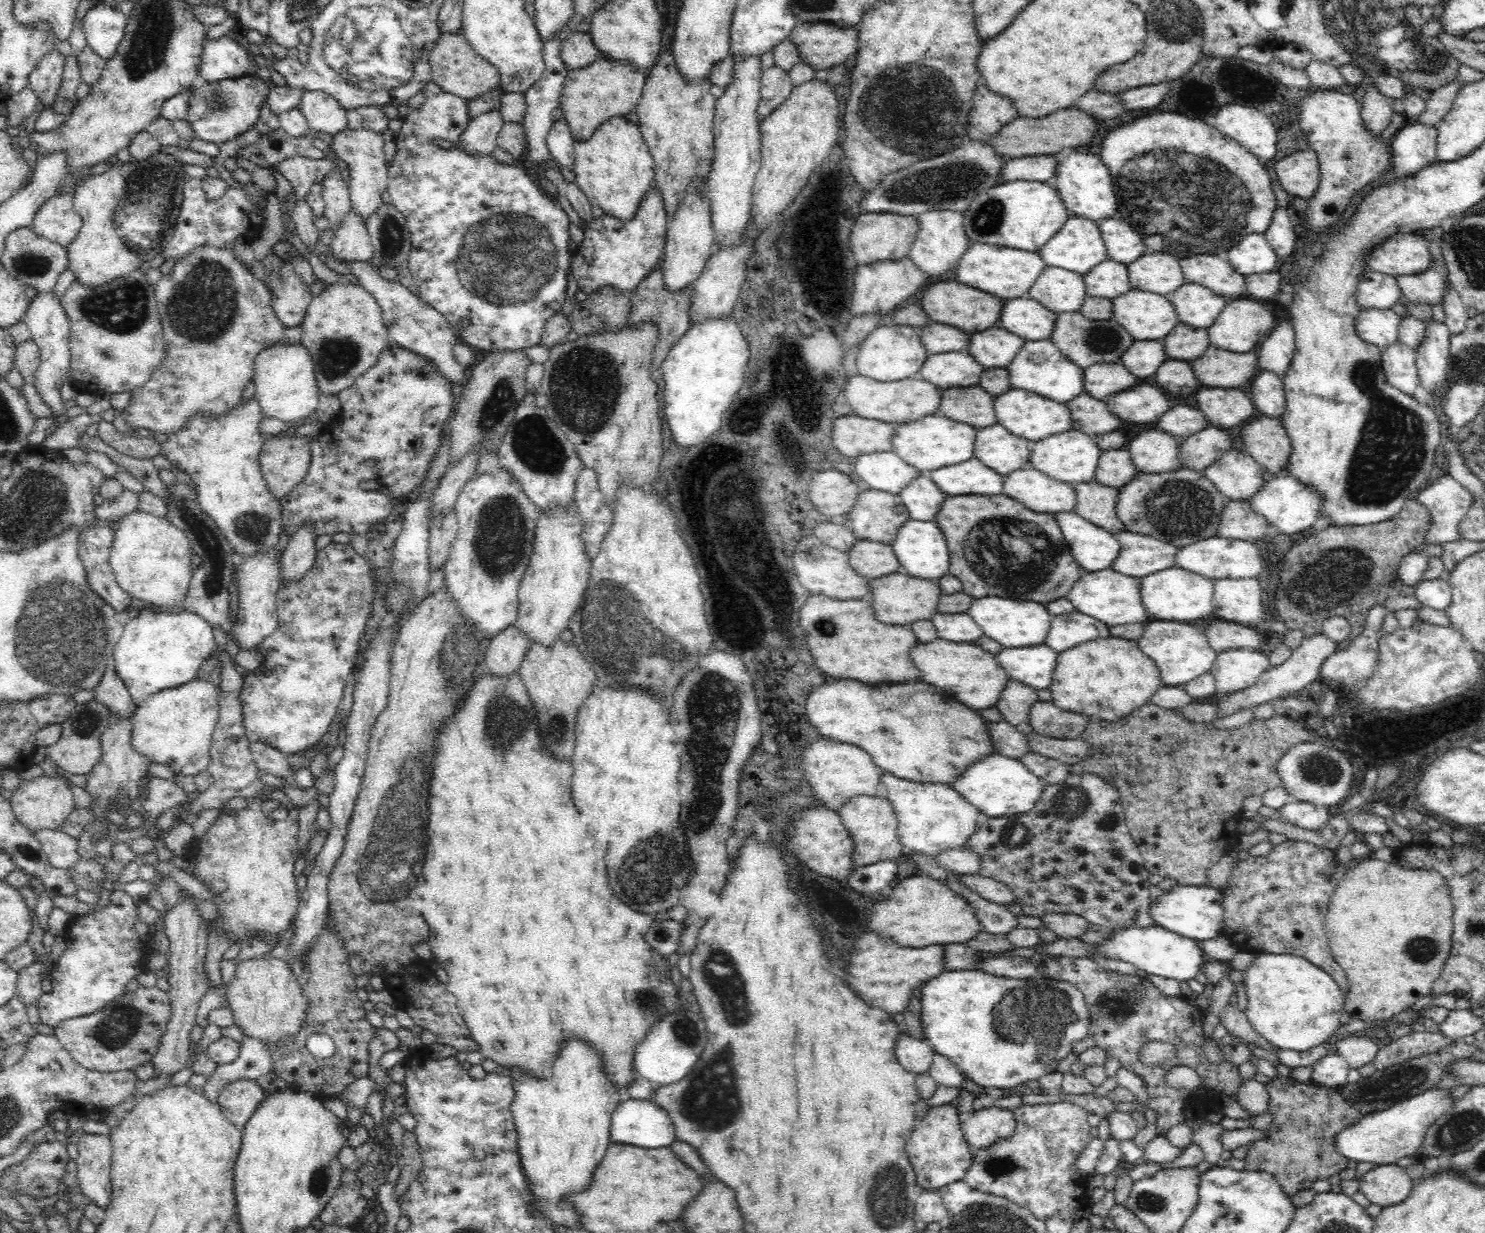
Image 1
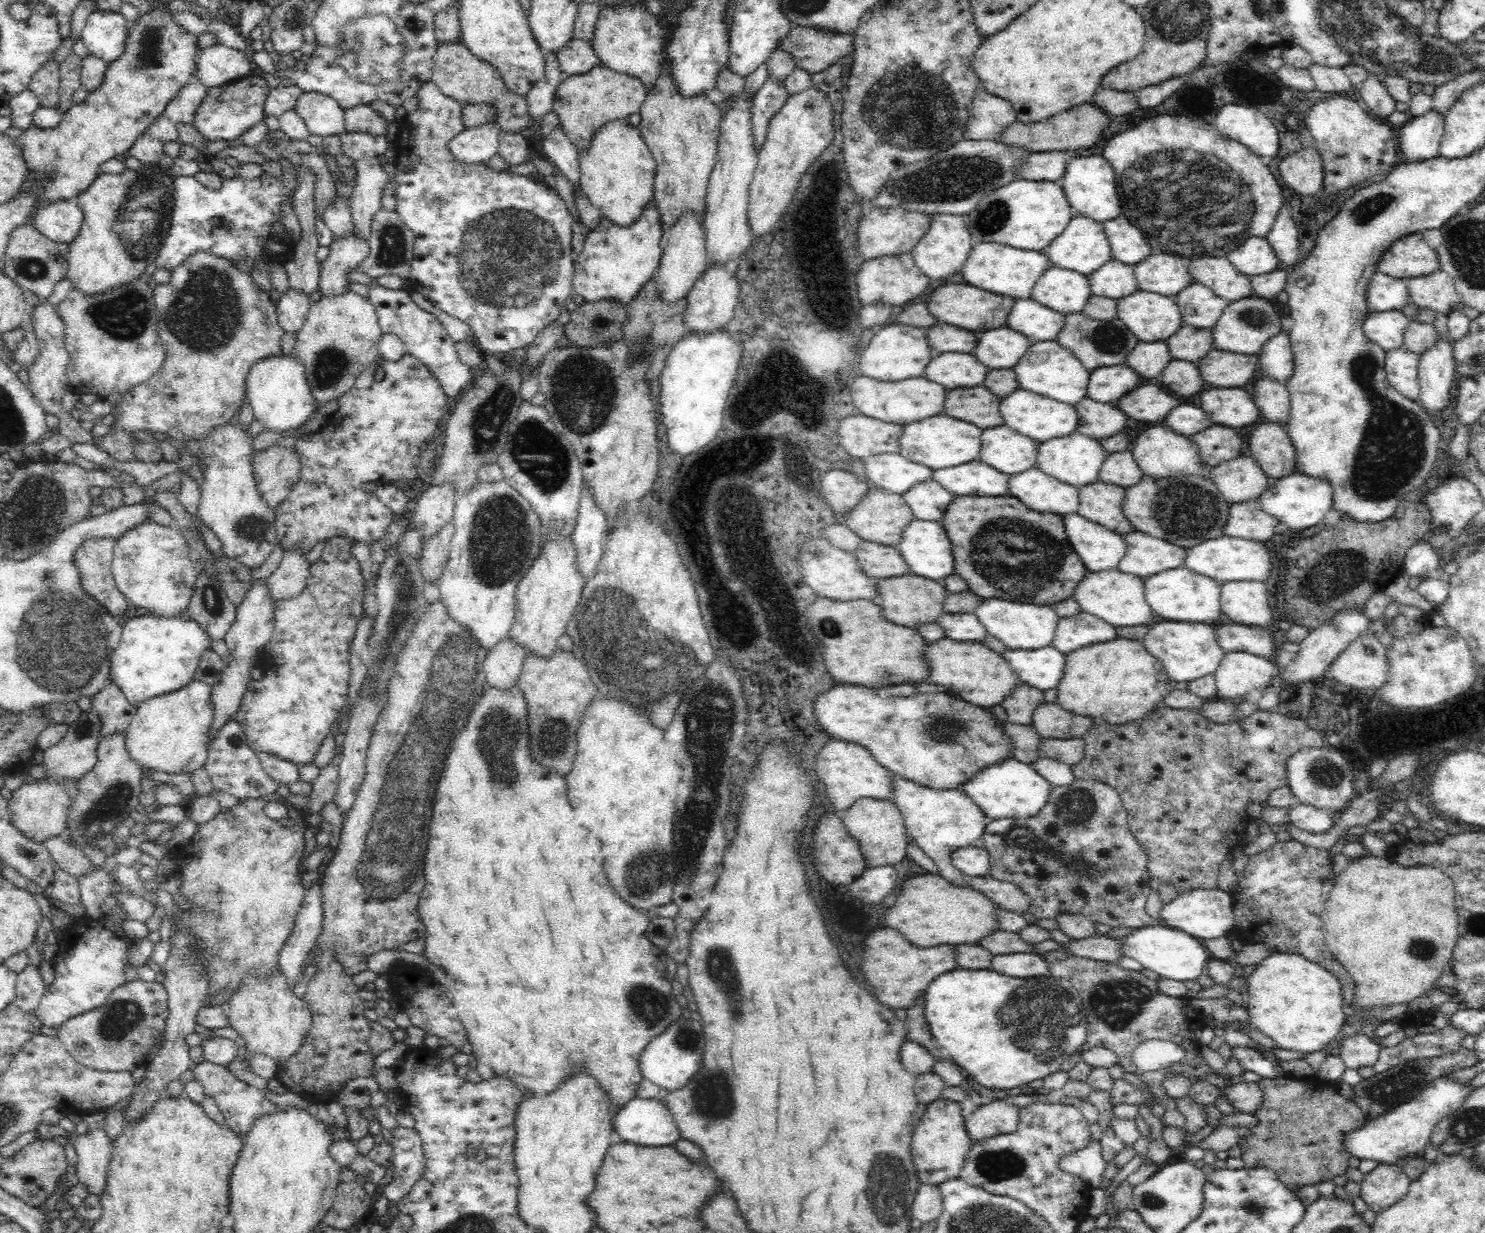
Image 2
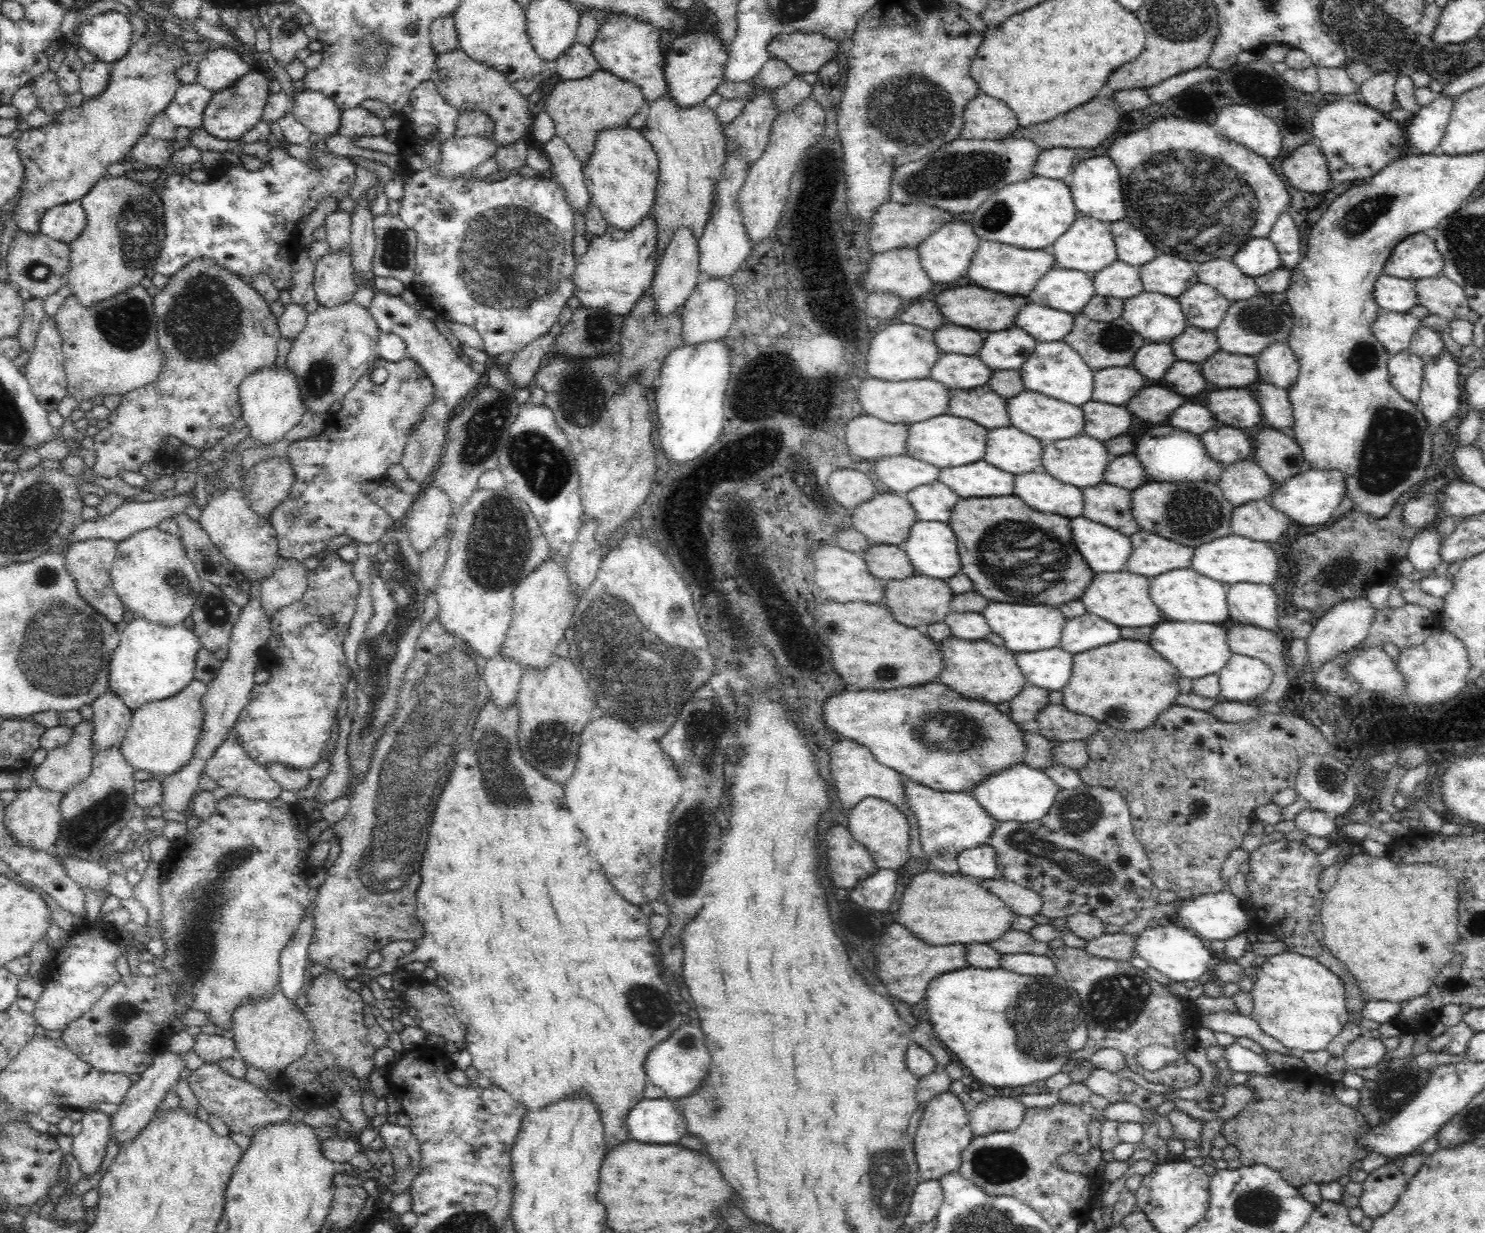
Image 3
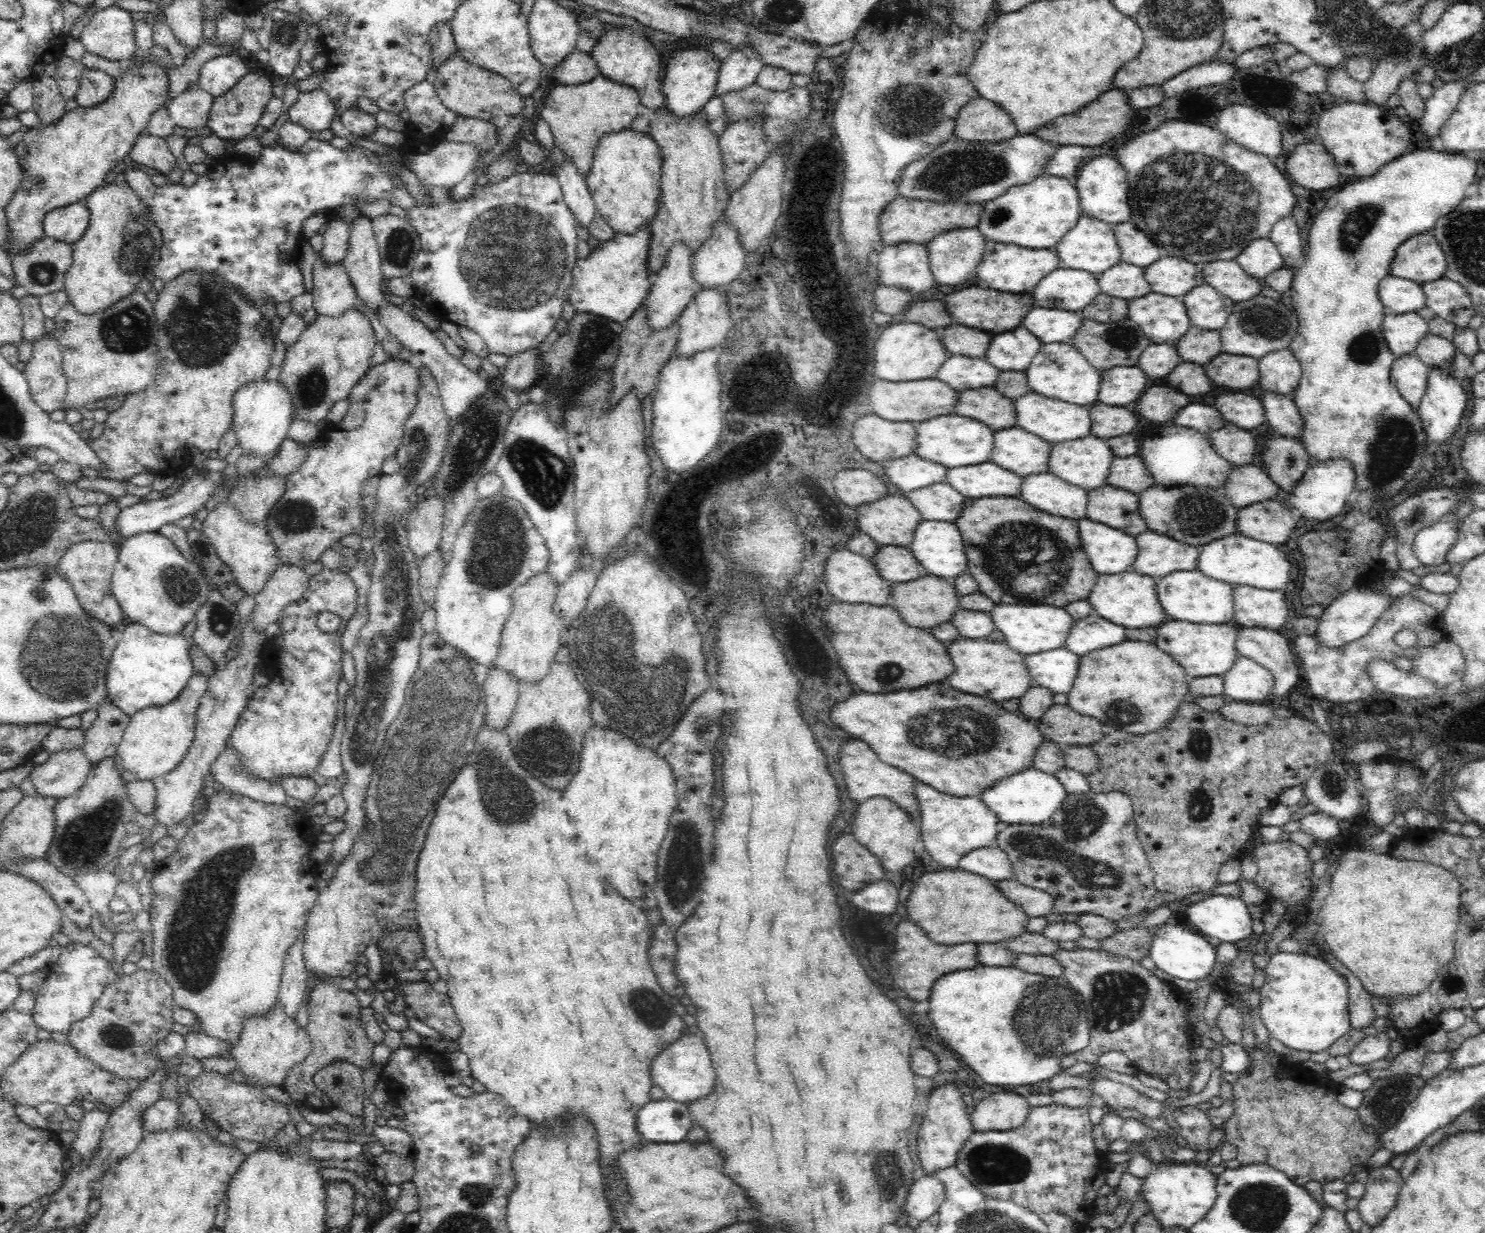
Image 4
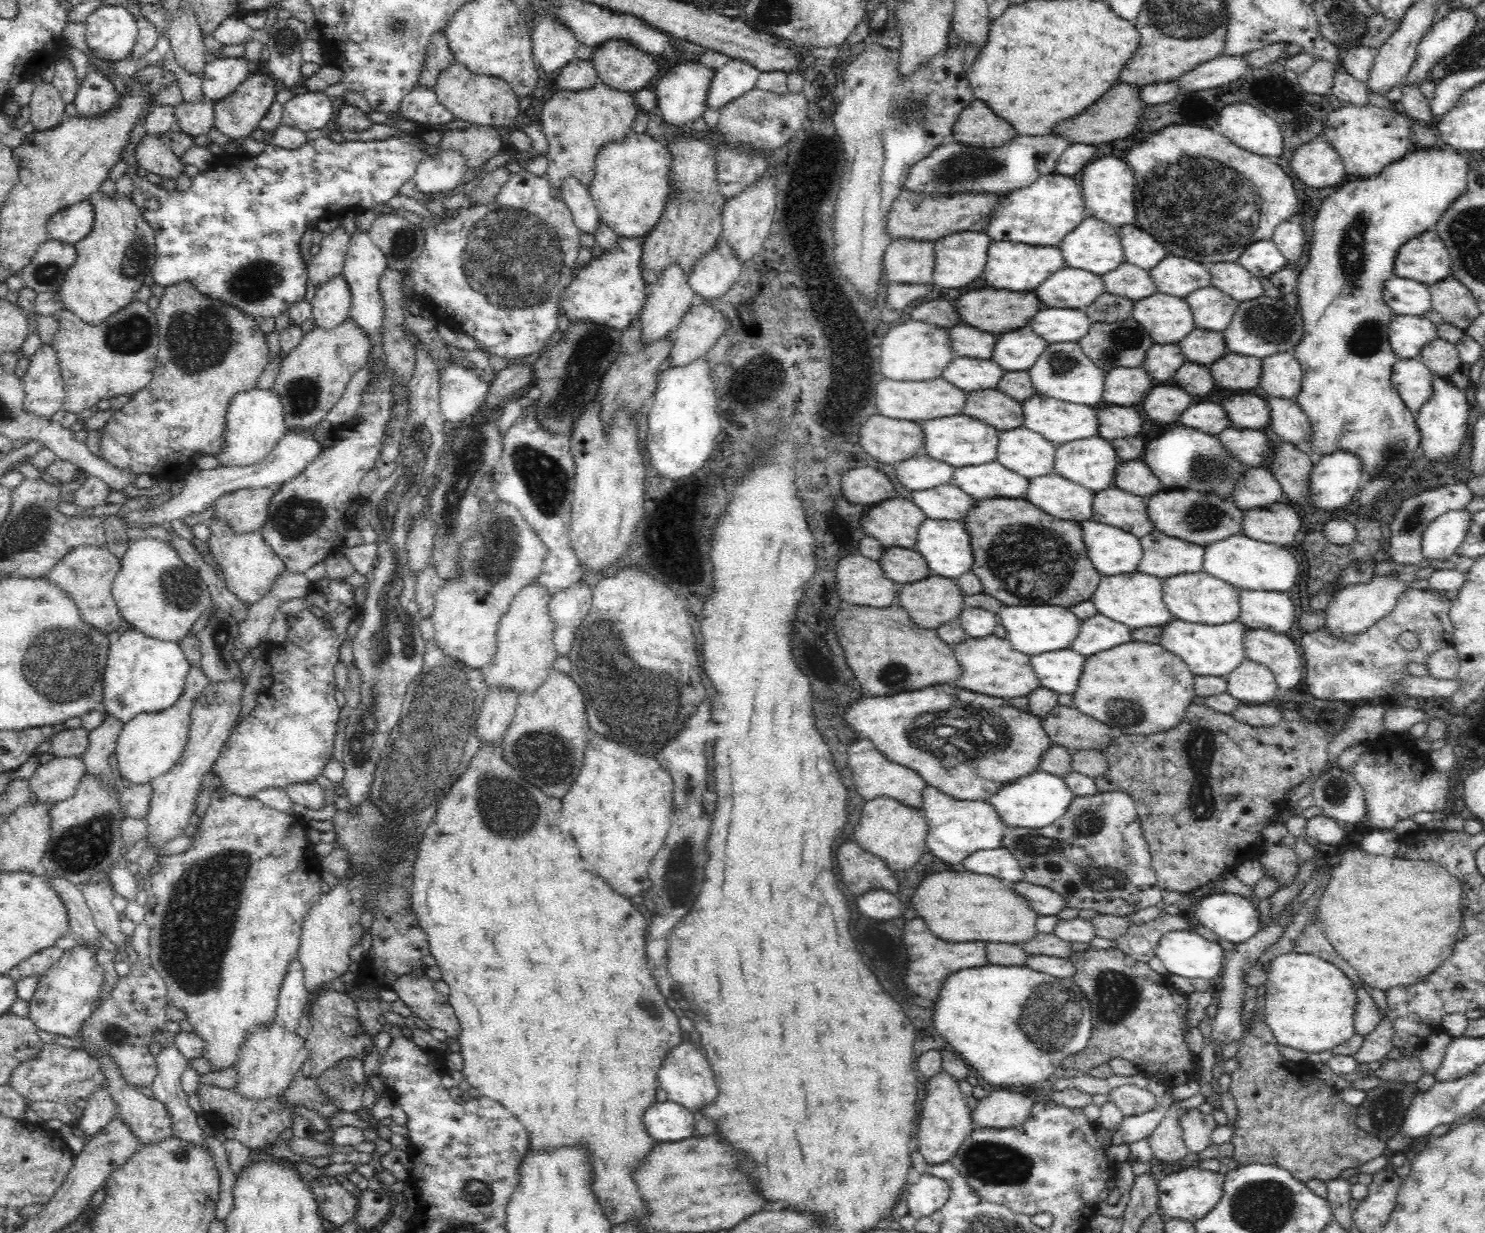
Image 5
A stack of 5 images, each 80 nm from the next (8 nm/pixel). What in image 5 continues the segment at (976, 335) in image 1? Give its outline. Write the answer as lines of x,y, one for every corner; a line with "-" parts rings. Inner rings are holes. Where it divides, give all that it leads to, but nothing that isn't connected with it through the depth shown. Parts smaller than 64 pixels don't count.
1026,326
999,336
991,360
1006,371
1029,371
1048,345
1030,326

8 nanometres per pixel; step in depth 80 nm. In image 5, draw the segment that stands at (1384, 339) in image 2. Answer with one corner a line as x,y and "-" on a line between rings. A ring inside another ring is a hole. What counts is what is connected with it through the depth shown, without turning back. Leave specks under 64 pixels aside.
1397,315
1389,324
1389,341
1398,359
1418,358
1437,336
1437,325
1426,316

